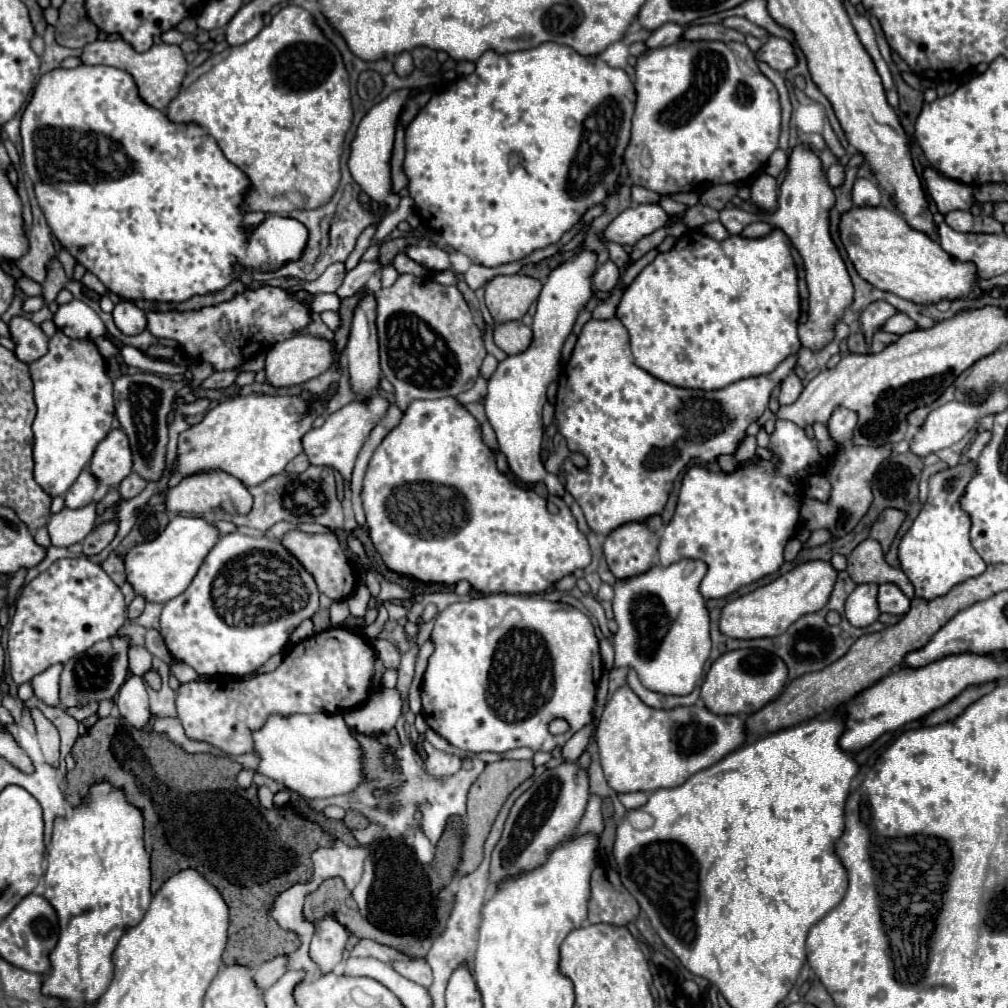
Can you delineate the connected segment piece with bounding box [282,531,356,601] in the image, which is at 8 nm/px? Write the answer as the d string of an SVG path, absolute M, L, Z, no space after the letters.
M288 531L288 533L282 537L282 545L284 545L284 547L304 565L304 569L314 577L314 581L316 581L320 593L328 595L328 597L334 599L334 601L350 597L350 593L354 591L356 579L354 579L352 567L350 567L350 563L348 563L348 559L346 559L344 549L340 547L336 535L332 535L332 533L308 535L308 533L302 533L302 531Z

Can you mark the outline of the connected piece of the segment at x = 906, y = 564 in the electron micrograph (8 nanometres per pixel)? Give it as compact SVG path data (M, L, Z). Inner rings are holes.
M976 461L946 467L928 479L928 499L922 505L912 527L904 533L900 541L900 565L906 577L916 589L916 597L934 599L948 593L954 585L980 575L986 569L982 559L976 559L976 551L970 545L970 517L962 509L962 497L966 485L976 473Z

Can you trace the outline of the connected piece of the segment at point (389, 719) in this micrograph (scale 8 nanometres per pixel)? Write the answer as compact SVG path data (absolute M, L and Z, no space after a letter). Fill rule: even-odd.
M376 689L366 703L348 709L344 721L350 729L368 737L380 737L388 733L402 713L402 697L398 689Z

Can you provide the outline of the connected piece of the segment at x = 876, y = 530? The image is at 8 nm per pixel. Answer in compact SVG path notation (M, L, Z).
M884 509L880 513L880 517L876 519L876 523L872 525L870 535L872 535L872 539L876 539L882 545L884 553L888 553L900 525L904 523L904 519L906 519L904 511L900 511L900 509Z

